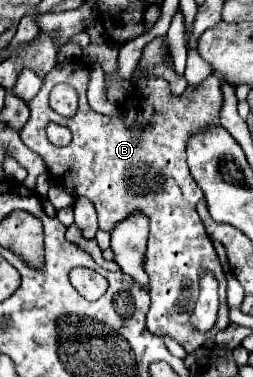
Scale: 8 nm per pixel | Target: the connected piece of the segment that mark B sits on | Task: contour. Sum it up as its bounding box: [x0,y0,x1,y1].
[20,60,228,354]

